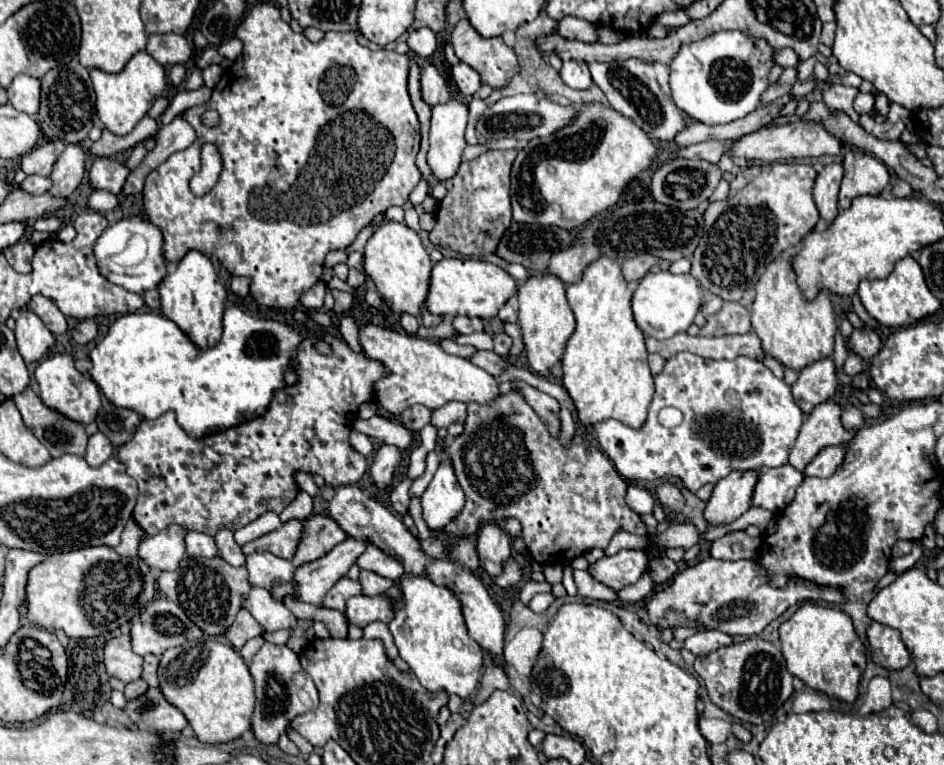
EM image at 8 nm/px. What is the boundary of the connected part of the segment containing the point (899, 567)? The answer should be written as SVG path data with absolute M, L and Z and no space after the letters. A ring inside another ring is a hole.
M914 542L914 548L910 554L904 557L893 557L890 560L888 570L895 573L896 575L910 569L922 556L922 542Z

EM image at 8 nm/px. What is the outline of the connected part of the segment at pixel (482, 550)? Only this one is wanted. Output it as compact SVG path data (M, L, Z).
M482 524L476 534L478 554L482 568L488 572L488 576L496 578L502 572L504 560L512 554L512 538L496 524Z

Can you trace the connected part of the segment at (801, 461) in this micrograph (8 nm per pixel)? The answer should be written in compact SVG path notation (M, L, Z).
M832 400L822 402L816 406L806 418L800 428L800 434L796 438L796 444L790 452L790 464L796 470L804 470L816 454L826 446L836 446L842 442L848 442L852 434L844 430L840 422L840 406Z

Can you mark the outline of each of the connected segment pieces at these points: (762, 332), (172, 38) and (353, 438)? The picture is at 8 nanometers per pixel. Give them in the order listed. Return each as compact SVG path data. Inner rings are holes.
M780 254L756 284L756 298L752 304L752 330L762 340L762 348L768 356L792 370L802 370L808 364L828 358L834 352L834 336L838 332L836 314L832 302L824 290L814 300L804 298L796 284L792 268L792 256Z
M168 32L168 34L150 34L146 52L162 66L172 66L184 64L190 58L192 48L184 36Z
M352 430L352 434L350 434L350 446L354 446L354 450L364 454L364 456L372 454L372 450L374 450L372 444L370 444L370 438L366 434L358 432L358 430Z

